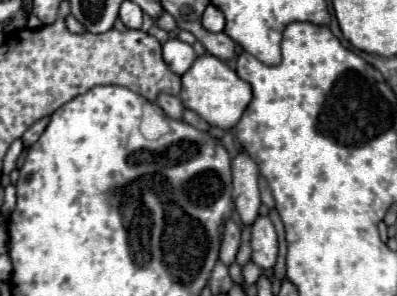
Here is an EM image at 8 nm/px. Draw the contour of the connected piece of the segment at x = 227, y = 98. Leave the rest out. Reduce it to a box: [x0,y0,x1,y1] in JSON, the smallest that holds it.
[180,54,252,130]

